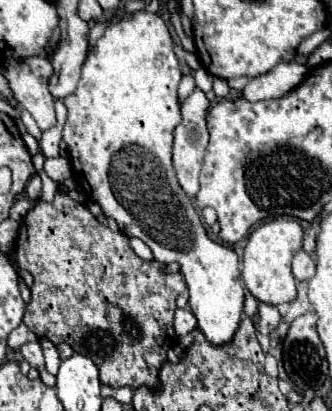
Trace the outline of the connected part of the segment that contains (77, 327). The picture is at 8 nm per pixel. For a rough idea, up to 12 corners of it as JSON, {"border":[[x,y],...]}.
{"border":[[56,192],[22,218],[24,324],[154,386],[180,272]]}

